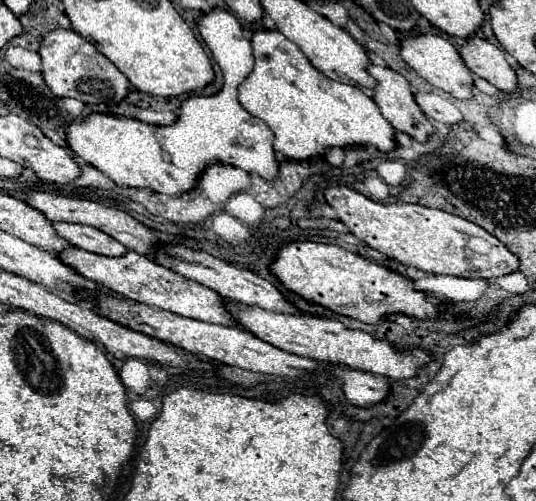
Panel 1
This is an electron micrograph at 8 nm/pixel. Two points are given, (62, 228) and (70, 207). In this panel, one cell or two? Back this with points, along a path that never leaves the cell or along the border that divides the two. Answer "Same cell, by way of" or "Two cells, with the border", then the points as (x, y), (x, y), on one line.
Two cells, with the border (53, 223), (64, 221), (99, 228), (102, 232), (108, 233), (108, 236), (112, 236), (114, 240), (118, 240), (127, 250)

